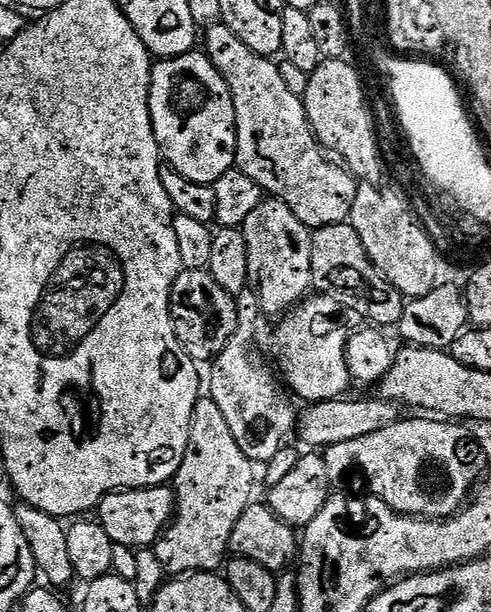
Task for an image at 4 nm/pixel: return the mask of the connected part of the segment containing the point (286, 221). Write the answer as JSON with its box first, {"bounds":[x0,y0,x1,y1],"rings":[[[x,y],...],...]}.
{"bounds":[242,198,312,317],"rings":[[[265,198],[246,218],[242,229],[248,251],[248,279],[260,299],[265,317],[283,317],[309,295],[312,288],[312,234],[281,200]]]}

